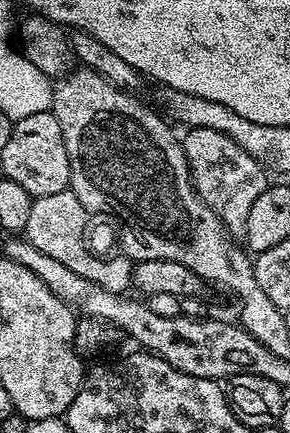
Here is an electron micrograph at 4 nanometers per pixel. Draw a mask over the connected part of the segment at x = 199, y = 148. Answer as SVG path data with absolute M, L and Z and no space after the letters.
M192 127L185 133L186 160L198 196L222 218L222 223L231 236L245 236L248 213L256 202L256 197L260 197L260 193L264 193L268 186L267 168L224 132Z

